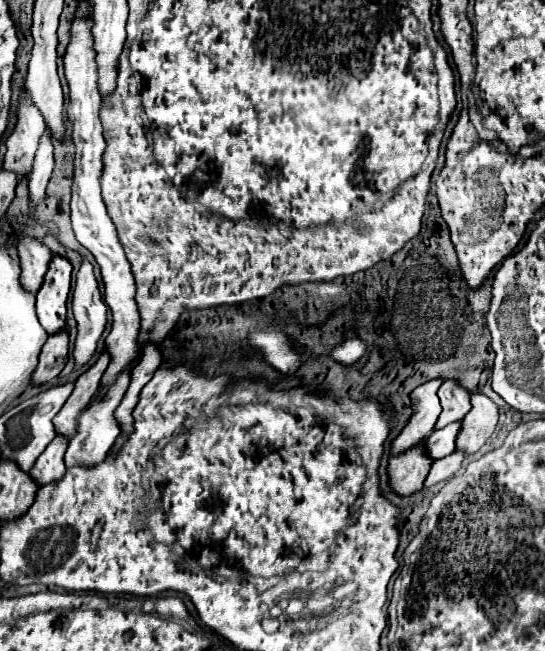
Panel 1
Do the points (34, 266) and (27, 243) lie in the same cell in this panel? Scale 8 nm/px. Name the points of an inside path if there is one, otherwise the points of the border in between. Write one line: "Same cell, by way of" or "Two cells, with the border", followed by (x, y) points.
Same cell, by way of (37, 258)

